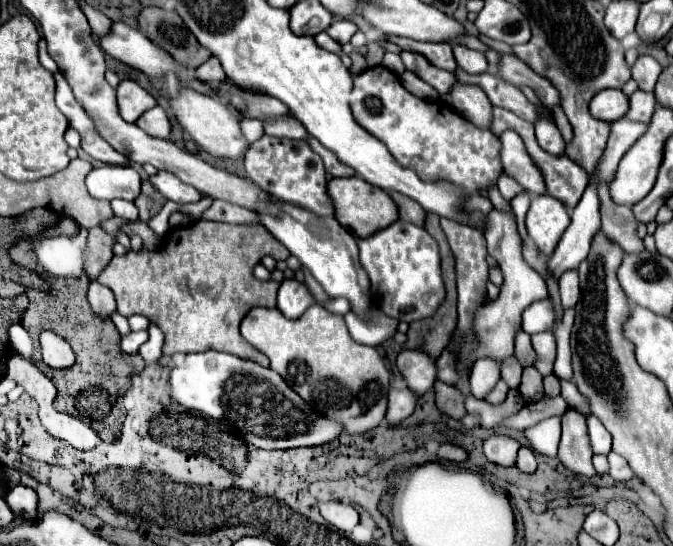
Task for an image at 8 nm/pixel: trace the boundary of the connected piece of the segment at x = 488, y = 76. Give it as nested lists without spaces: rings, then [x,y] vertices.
[[[459,67],[455,69],[455,77],[459,79],[459,83],[469,83],[469,85],[477,85],[481,87],[487,97],[491,99],[493,105],[497,107],[507,107],[509,111],[517,113],[519,117],[527,119],[527,121],[535,121],[537,119],[537,107],[533,103],[527,101],[527,97],[521,93],[519,87],[515,87],[513,83],[503,81],[499,75],[495,73],[479,73],[479,75],[469,75],[465,71],[461,71]]]

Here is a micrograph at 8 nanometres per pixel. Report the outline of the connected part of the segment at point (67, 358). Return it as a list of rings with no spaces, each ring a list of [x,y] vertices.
[[[41,331],[41,351],[43,351],[43,361],[49,367],[67,369],[75,363],[71,345],[53,331]]]

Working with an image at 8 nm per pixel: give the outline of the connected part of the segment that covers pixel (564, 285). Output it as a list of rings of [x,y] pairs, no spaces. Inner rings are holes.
[[[567,271],[563,279],[559,279],[559,293],[561,293],[561,305],[563,309],[571,309],[579,301],[579,275],[577,271]]]

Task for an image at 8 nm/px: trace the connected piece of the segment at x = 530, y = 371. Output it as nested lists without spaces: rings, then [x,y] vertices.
[[[532,367],[523,369],[519,391],[526,402],[537,402],[544,396],[542,376]]]

